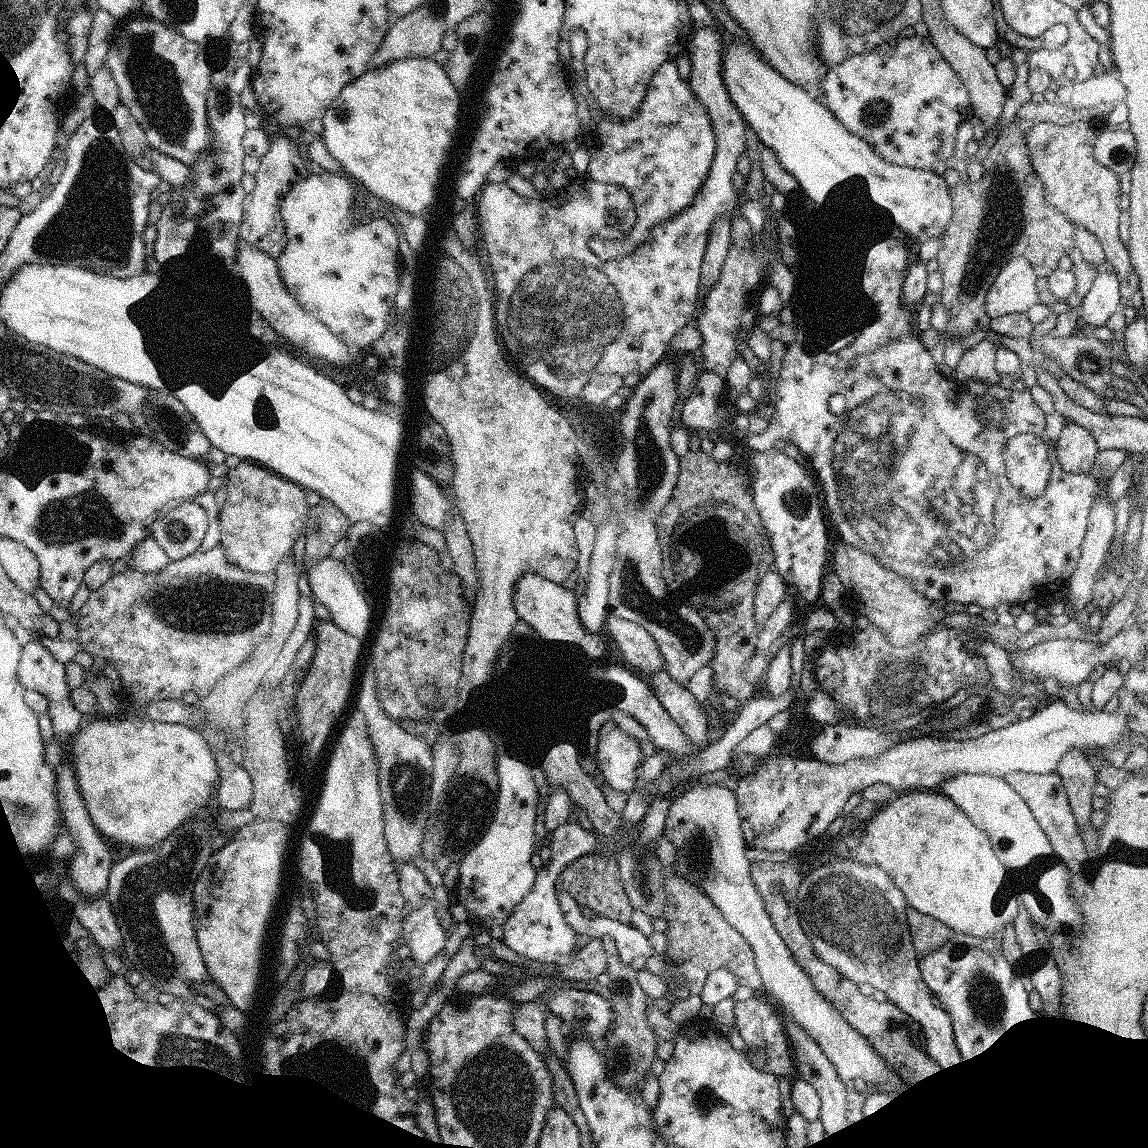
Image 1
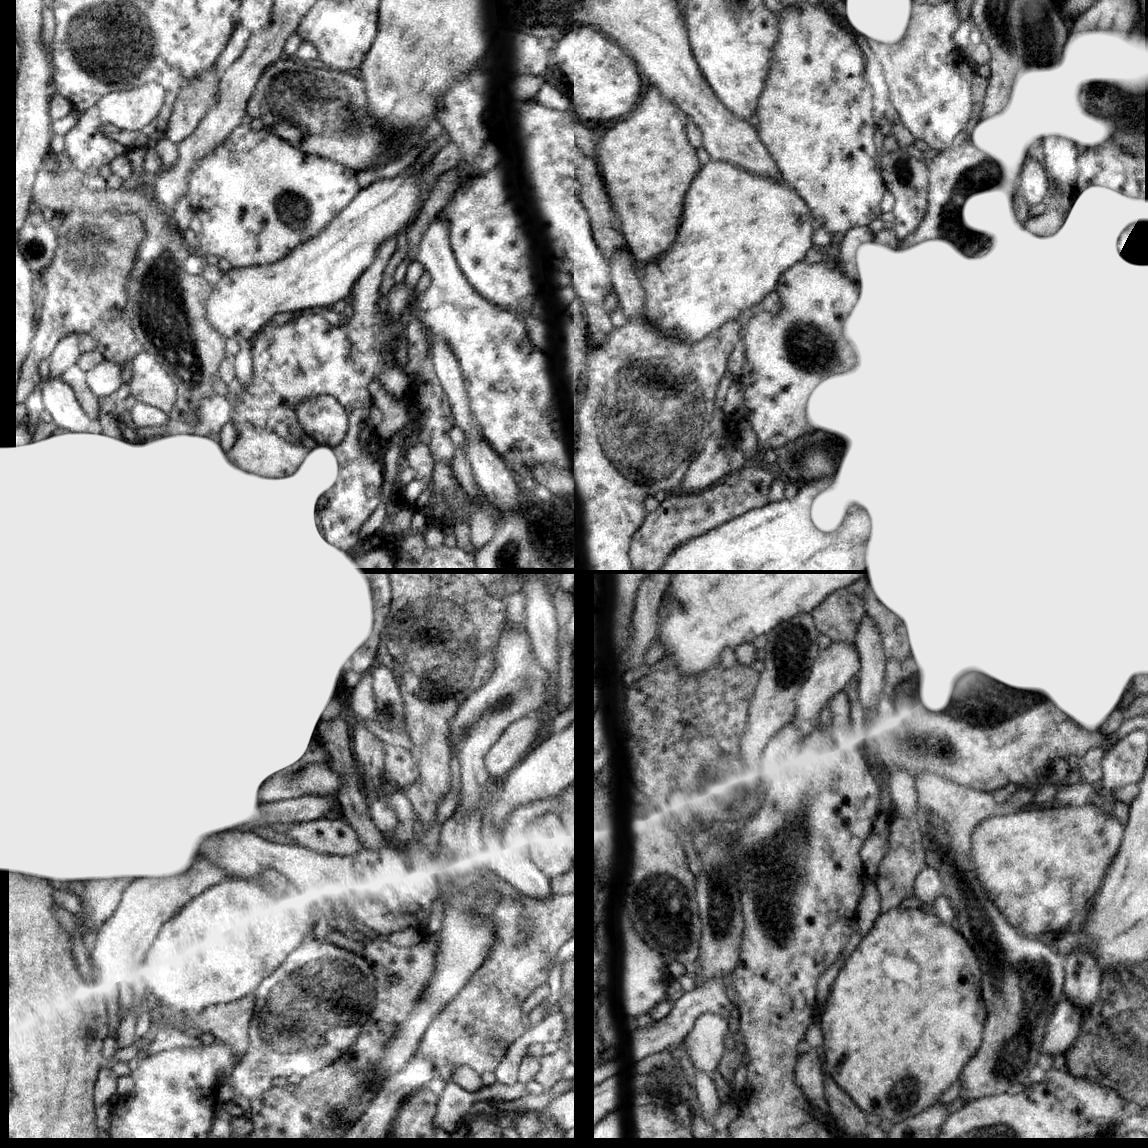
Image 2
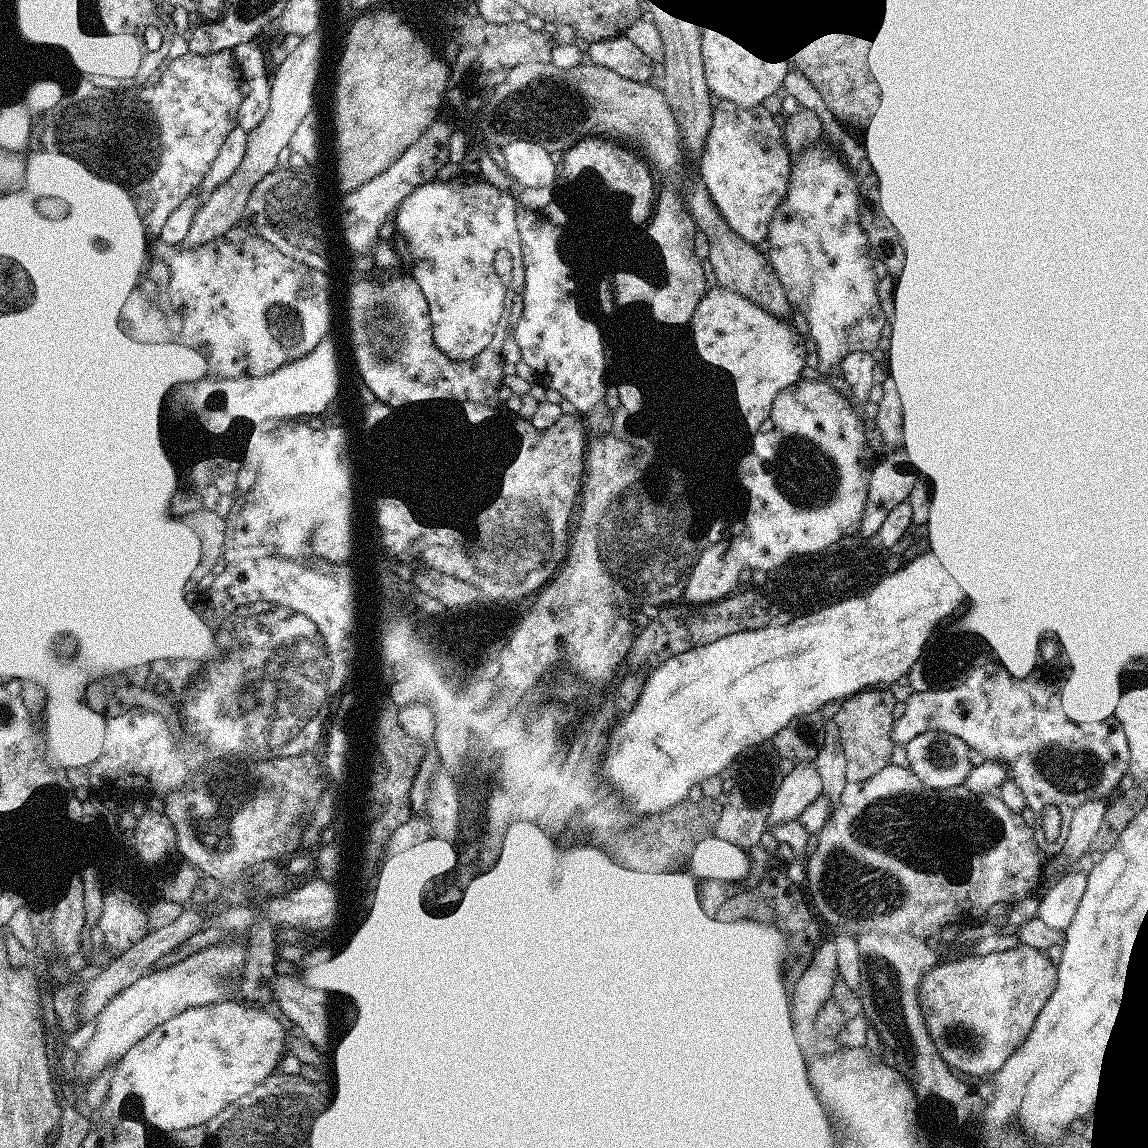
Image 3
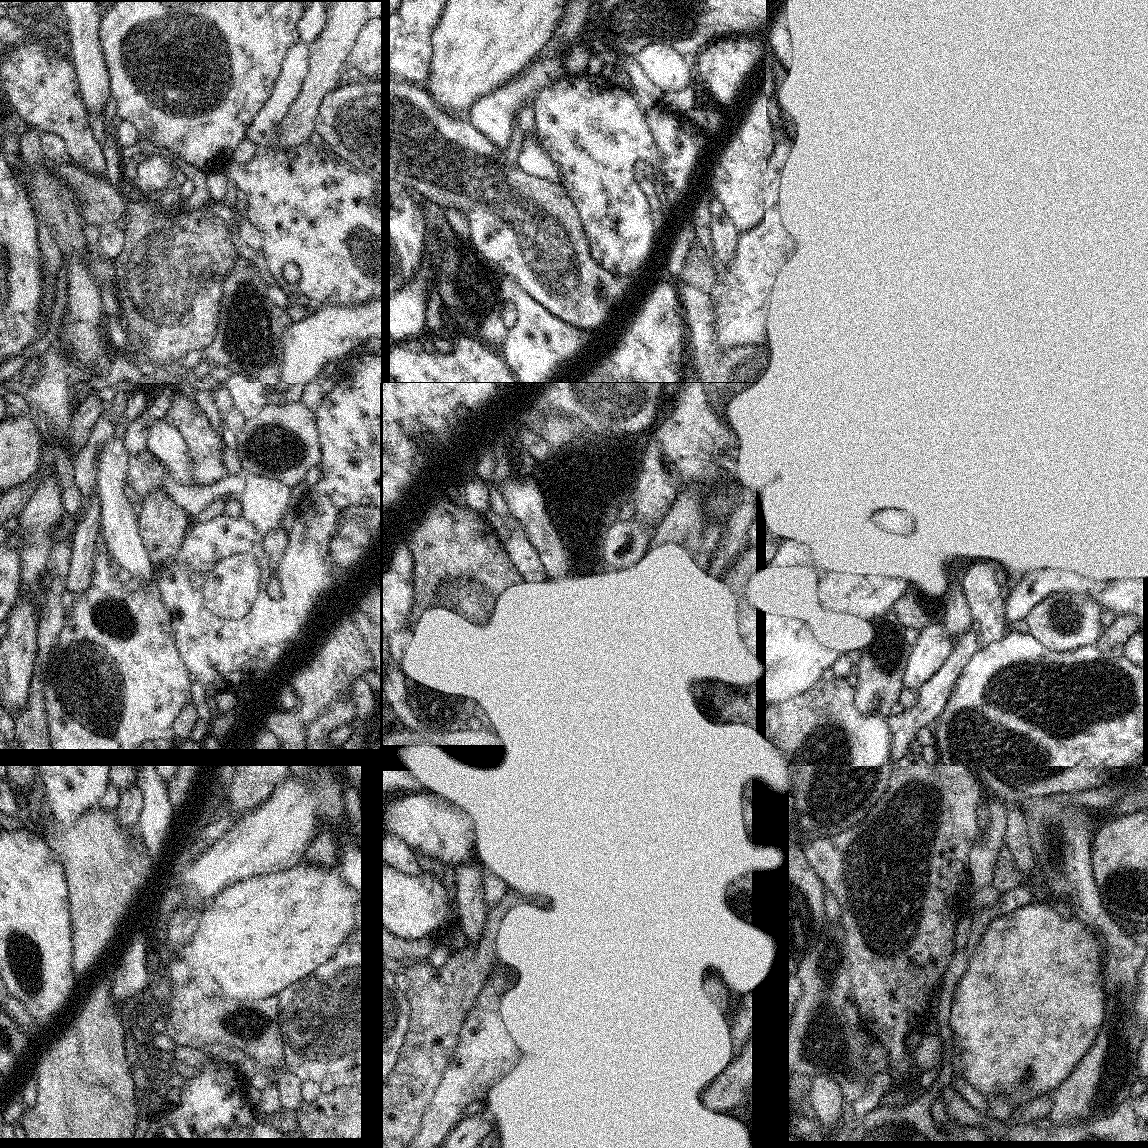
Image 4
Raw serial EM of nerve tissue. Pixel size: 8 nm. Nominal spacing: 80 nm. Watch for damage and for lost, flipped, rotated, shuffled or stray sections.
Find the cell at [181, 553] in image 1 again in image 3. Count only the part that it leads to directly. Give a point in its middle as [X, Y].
[941, 760]

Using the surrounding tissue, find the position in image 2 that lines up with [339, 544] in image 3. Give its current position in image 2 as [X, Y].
[328, 423]

